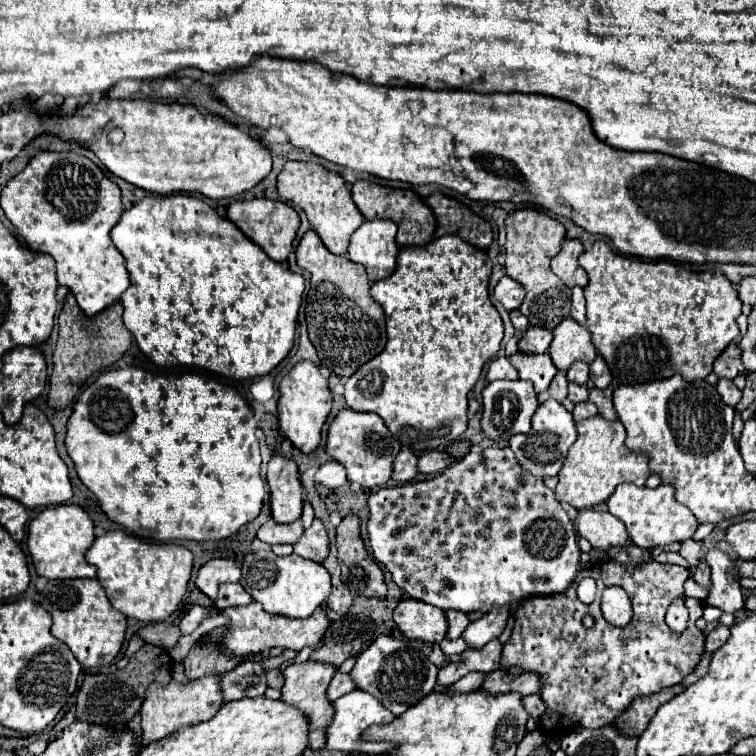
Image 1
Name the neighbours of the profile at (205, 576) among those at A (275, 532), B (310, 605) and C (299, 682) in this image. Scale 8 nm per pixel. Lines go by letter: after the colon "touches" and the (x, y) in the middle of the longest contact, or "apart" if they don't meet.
A: apart
B: touches (240, 574)
C: apart

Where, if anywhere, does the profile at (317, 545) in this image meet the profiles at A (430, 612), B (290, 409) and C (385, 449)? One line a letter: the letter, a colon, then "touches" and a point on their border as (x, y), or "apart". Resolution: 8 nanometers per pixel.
A: apart
B: apart
C: apart

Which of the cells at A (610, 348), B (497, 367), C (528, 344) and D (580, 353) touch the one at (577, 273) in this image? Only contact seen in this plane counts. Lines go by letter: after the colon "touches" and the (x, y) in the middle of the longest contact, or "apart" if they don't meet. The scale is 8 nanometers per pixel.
A: touches (583, 267)
B: apart
C: apart
D: apart

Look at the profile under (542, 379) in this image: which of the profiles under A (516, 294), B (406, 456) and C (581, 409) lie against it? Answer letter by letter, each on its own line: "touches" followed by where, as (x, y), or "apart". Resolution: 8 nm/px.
A: apart
B: apart
C: apart

